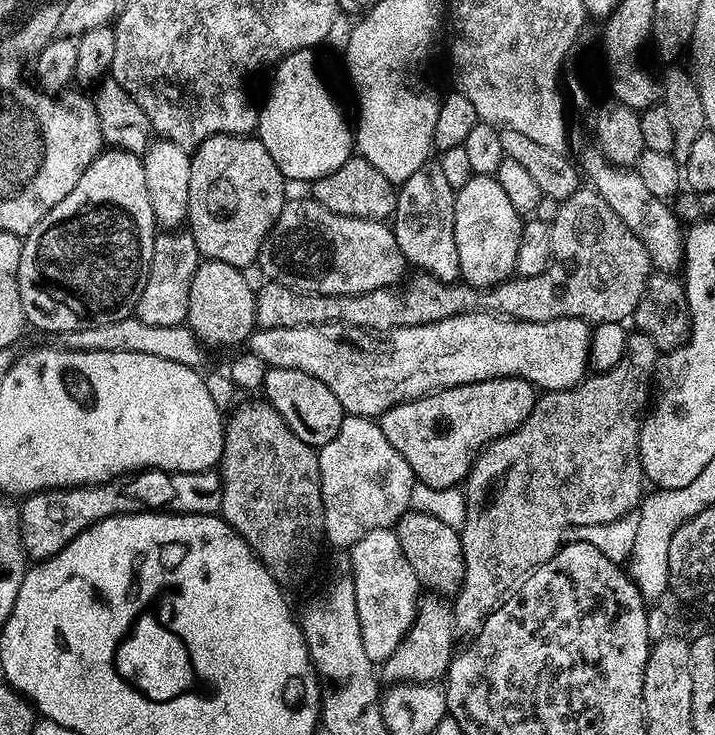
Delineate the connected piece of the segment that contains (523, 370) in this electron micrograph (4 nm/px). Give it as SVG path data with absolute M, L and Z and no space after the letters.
M491 310L463 312L438 322L393 328L387 333L384 348L359 348L348 340L331 336L327 327L319 324L306 326L282 326L281 328L257 327L246 341L247 351L253 352L268 368L302 370L318 382L330 386L334 398L342 402L345 413L350 416L379 418L394 406L417 400L430 392L442 388L453 388L459 384L473 384L499 376L517 376L528 380L537 389L557 392L572 388L585 379L589 371L588 346L590 324L587 320L558 318L550 322L526 322L501 316Z

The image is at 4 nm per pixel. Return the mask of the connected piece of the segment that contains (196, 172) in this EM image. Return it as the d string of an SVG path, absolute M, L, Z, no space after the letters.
M255 135L211 136L191 153L190 202L188 203L187 231L192 233L201 257L205 260L226 262L241 270L255 265L260 259L260 247L268 231L278 222L286 203L284 175L278 170L270 150Z

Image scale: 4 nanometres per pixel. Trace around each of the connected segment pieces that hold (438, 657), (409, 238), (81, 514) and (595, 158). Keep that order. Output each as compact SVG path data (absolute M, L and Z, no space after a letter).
M444 598L421 599L408 633L404 635L394 654L390 654L390 658L386 658L379 665L379 679L385 685L391 686L405 682L430 684L447 677L448 667L454 655L452 636L454 637L452 604Z
M429 160L404 180L396 195L396 210L392 217L392 229L395 241L402 250L405 261L417 271L430 274L444 283L455 283L460 277L458 246L454 241L454 206L456 205L455 190L443 175L442 166L438 160Z
M146 468L115 476L101 484L81 484L79 488L48 488L23 497L20 504L20 533L25 557L39 562L57 556L82 530L111 516L139 512L178 512L211 516L222 506L222 482L219 471L164 472Z
M589 146L581 154L578 168L583 179L603 198L606 206L610 206L610 210L614 210L614 214L618 214L618 218L626 222L626 226L642 242L642 246L646 246L653 269L660 274L675 273L684 263L685 233L673 205L665 197L650 194L650 189L635 170L617 168L595 146Z

